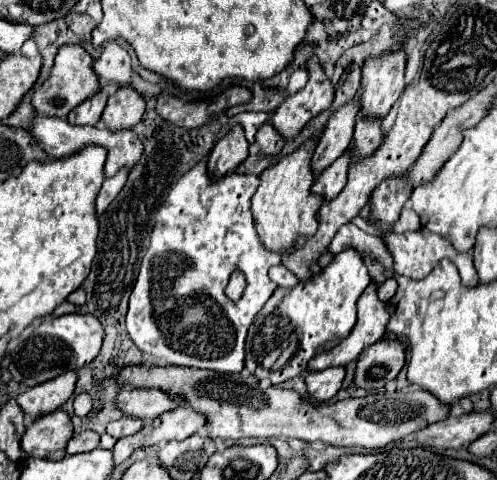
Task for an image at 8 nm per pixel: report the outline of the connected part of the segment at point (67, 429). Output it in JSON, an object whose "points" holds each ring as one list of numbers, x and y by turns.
{"points":[[57,408,55,412,39,416,39,420,35,418,27,426,21,438,21,448,27,456,61,460,65,456,65,446,71,436,73,422,63,408]]}

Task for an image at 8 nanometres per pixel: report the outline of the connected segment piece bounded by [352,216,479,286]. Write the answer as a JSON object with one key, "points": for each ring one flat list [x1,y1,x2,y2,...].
{"points":[[356,216,352,220,352,223,364,232,379,236,383,239,384,243,389,246,391,256,393,256,393,268,395,268,395,272,401,274,401,276,421,280,421,278,427,276,427,272,433,270,439,260,449,258,451,262,457,264,459,274,461,274,461,280,463,280,465,286,475,286,475,284,479,282,477,270,475,270,475,266,473,266,473,256,471,256,469,252,459,252,459,250,455,250,453,244,451,244,447,238,443,238,441,234,427,232,425,228,423,228,423,230,417,230,417,232,405,232,405,234,393,234,393,232,383,233,360,216]]}

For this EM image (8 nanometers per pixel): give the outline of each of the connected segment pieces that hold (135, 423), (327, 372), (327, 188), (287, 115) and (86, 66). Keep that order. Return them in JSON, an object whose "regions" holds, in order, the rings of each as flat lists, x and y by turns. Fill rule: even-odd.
{"regions":[[[123,416,121,420,117,422,111,422,107,426,107,434,111,434,113,438,125,438,125,436,131,436,135,432,139,432,143,428,145,420,139,420,139,418,131,418,131,416]],[[329,366,325,370,309,372,307,378,305,378,305,384,307,384,309,396,313,400,327,402,339,392,339,388,343,384,343,378,345,378,345,368,343,366]],[[347,148,333,164,329,164,315,180,315,192,323,192,325,200,329,198,335,198,345,182,347,182,347,170,349,170,349,164,351,164,351,150]],[[313,56,307,60,309,80,305,88,289,96,273,114,273,126,283,134,285,140,293,140,299,130,319,112,327,110,333,102,335,88,331,80,325,76,319,60]],[[63,46,59,48,53,68,49,72,49,78,33,92,31,104,37,114,41,116,57,116,65,118,75,106,79,106,83,100,87,100,91,94,99,90,99,80,91,68,93,58,81,48,81,46]]]}

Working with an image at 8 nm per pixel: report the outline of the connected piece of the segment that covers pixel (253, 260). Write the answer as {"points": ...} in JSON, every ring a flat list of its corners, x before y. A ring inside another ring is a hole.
{"points":[[207,156,171,188,163,206,157,210,155,226,149,236,149,248,143,256,141,272,129,298,127,332,141,352,147,352,153,358,165,360,173,366,203,368,223,374,235,374,243,370,245,336,251,320,255,318,255,312,263,308,267,296,271,296,271,292,277,288,277,284,269,280,267,270,281,262,277,252,269,252,263,246,253,226,249,202,255,194,255,188,257,176,253,174,229,172,223,176,223,180,211,178,207,172],[233,272,245,272,245,278,251,278,237,302,223,294]]}

